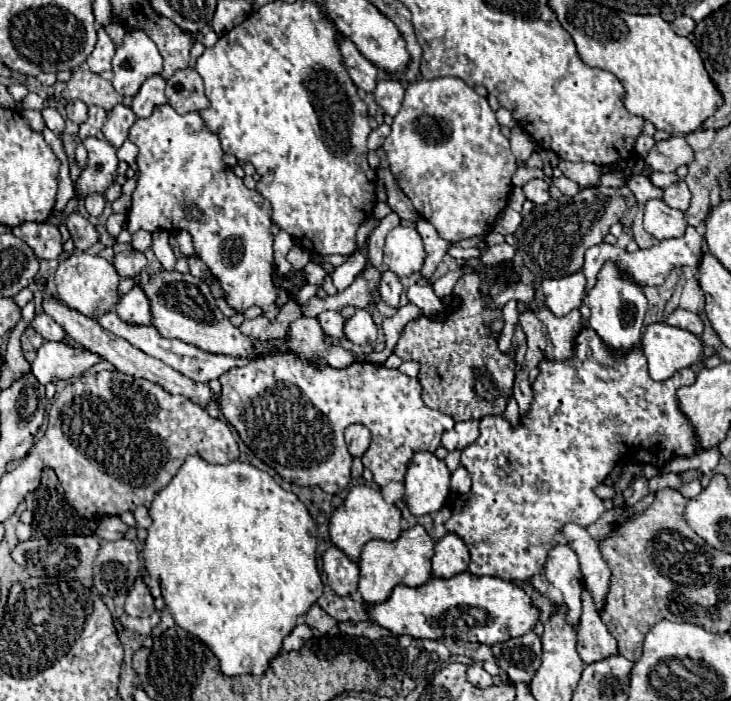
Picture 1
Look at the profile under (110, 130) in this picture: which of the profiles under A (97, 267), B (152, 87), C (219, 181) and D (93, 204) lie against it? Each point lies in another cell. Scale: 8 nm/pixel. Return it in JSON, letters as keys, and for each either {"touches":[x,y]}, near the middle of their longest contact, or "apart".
{"A":"apart","B":{"touches":[134,112]},"C":{"touches":[130,128]},"D":"apart"}

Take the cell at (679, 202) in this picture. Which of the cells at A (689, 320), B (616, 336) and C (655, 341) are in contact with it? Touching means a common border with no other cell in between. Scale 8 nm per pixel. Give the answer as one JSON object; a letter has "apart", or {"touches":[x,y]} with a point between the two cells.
{"A":"apart","B":"apart","C":"apart"}

